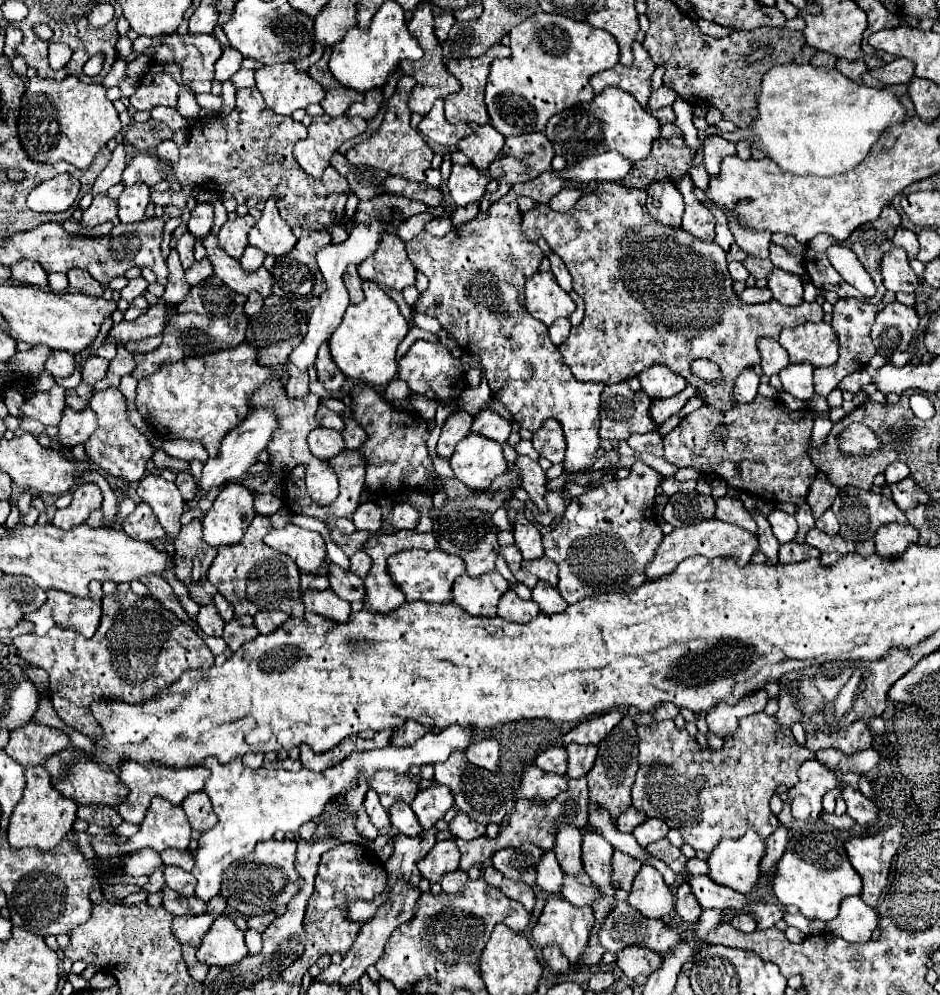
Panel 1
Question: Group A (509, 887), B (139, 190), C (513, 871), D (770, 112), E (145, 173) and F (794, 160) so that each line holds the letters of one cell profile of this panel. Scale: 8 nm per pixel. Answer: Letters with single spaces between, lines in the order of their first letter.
A
B
C
D F
E

